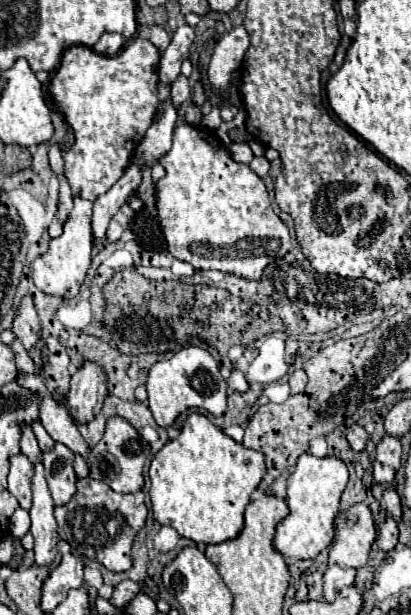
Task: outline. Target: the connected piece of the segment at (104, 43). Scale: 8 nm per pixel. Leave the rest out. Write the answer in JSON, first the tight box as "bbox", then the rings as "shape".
{"bbox":[93,33,125,55],"shape":[[[105,33],[105,35],[95,43],[93,51],[101,53],[101,55],[115,55],[115,53],[123,47],[123,43],[125,43],[125,39],[123,39],[121,35],[117,35],[117,33]]]}

